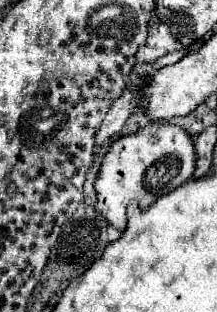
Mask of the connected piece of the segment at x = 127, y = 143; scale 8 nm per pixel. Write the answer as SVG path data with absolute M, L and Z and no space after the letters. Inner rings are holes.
M152 123L138 129L132 135L116 139L102 159L100 175L96 179L98 205L96 211L112 225L126 227L126 207L130 201L138 201L140 207L148 207L158 197L170 193L178 185L186 183L196 167L194 139L192 135L178 127L166 123Z

